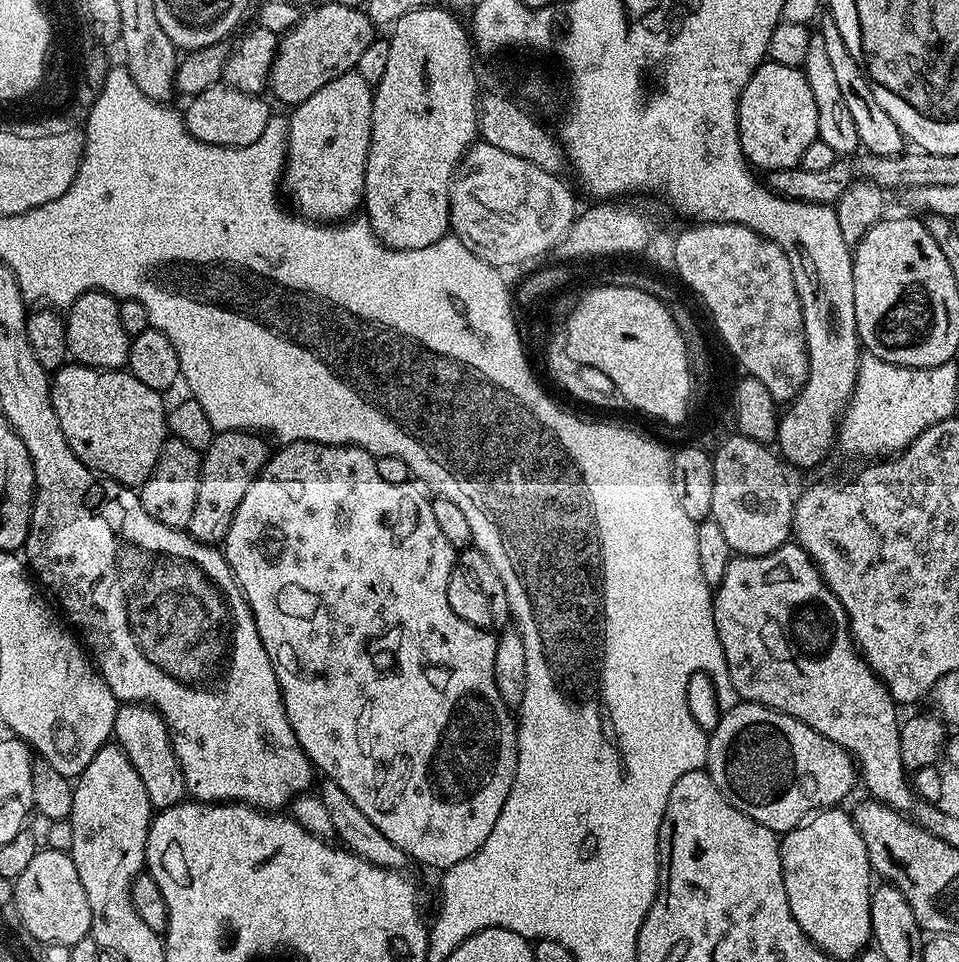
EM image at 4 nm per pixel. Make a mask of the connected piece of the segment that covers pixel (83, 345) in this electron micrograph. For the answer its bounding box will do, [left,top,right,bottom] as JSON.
[66,292,130,370]

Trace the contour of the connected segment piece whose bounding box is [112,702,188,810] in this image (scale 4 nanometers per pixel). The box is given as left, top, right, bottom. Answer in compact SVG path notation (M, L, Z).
M121 703L116 709L112 734L126 758L130 758L130 766L138 770L138 778L142 778L142 786L146 786L153 809L169 808L185 799L188 787L182 766L172 749L166 722L155 708L142 703Z

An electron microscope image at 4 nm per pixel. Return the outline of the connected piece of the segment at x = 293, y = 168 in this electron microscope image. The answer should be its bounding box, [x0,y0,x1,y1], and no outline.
[283,70,373,222]

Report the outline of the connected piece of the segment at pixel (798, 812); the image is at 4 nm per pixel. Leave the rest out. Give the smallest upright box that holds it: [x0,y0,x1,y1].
[706,702,858,834]

